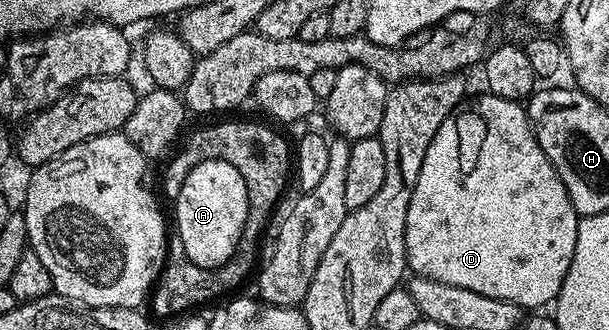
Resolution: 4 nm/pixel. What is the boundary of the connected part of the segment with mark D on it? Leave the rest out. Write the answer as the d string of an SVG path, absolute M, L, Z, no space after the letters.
M482 93L476 99L468 98L456 107L455 112L437 129L437 137L429 145L425 153L425 162L421 165L421 173L417 173L417 185L413 189L413 201L409 201L407 228L405 229L405 249L407 265L415 275L424 275L427 279L441 281L445 285L461 285L461 289L473 289L473 293L485 293L485 297L504 299L521 309L543 309L554 304L559 295L561 285L565 281L565 273L569 273L569 265L573 261L573 249L577 249L577 229L581 216L573 209L573 201L569 201L569 193L549 157L545 157L545 149L541 149L531 129L531 121L522 102L513 99L502 99L490 93Z

